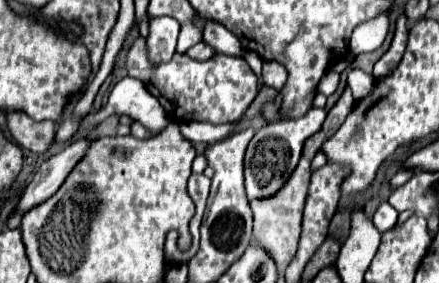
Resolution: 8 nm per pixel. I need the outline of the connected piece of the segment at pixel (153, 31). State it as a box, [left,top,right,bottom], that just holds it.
[146,17,180,67]

